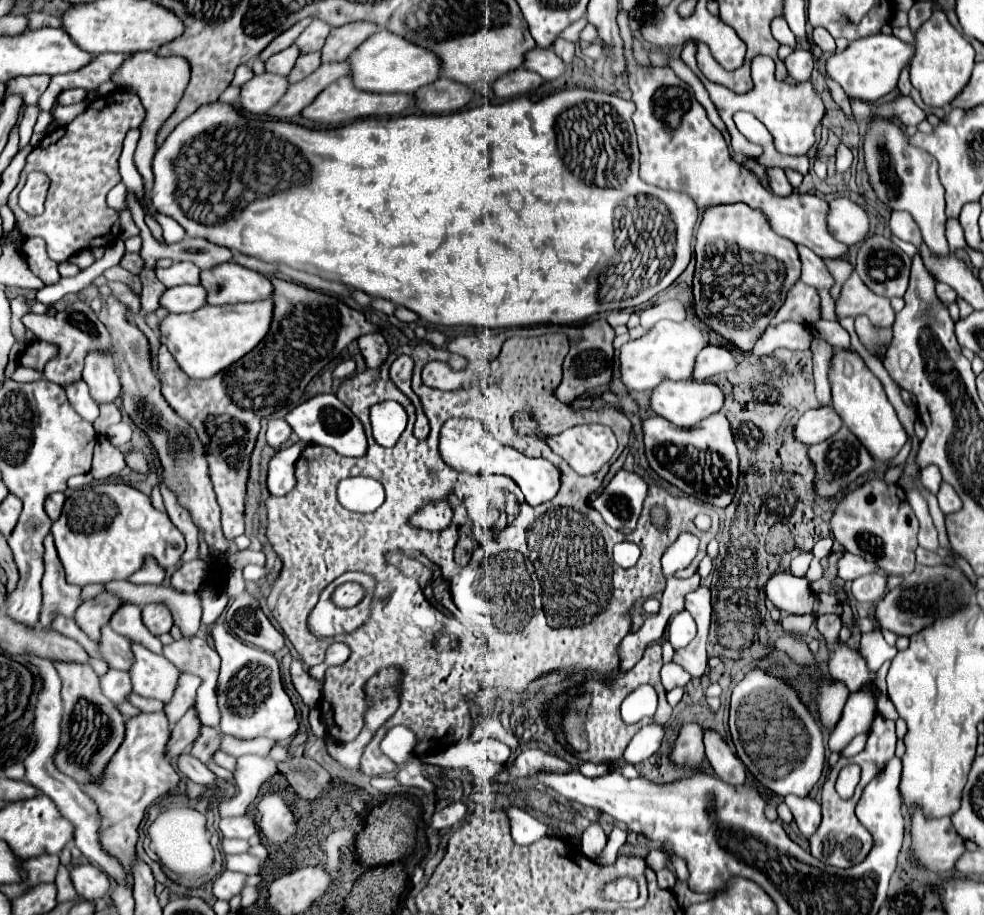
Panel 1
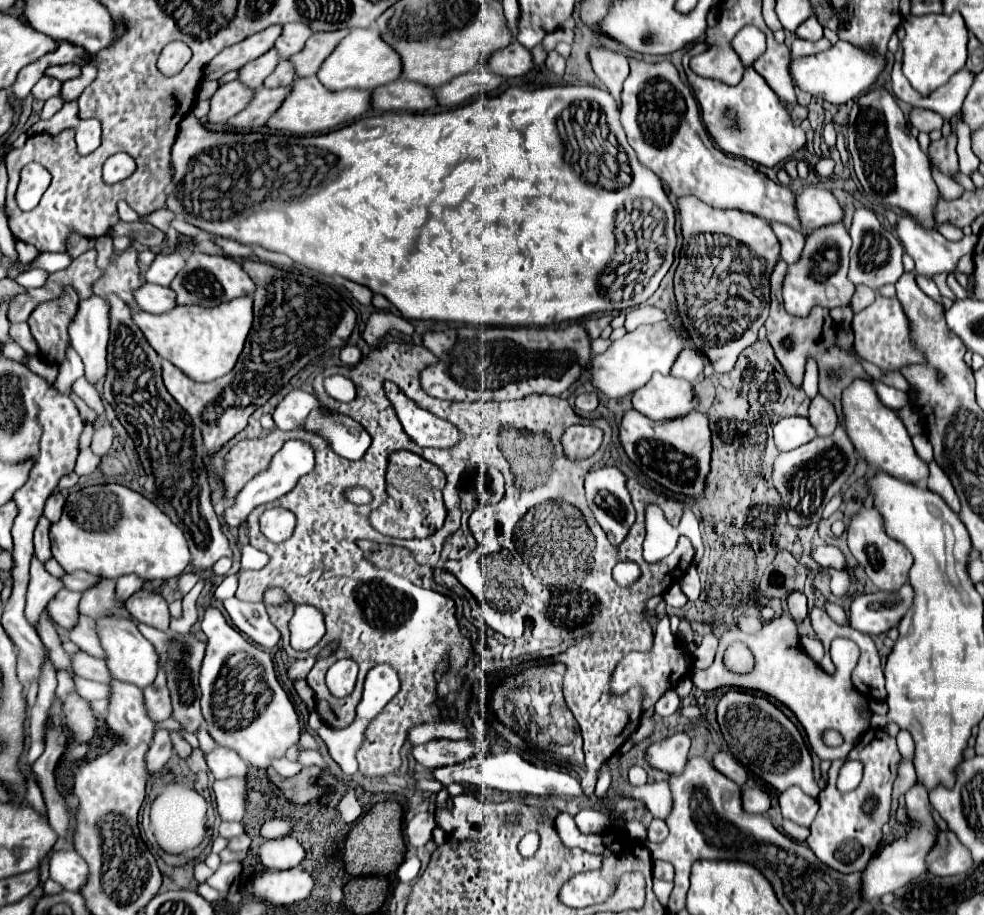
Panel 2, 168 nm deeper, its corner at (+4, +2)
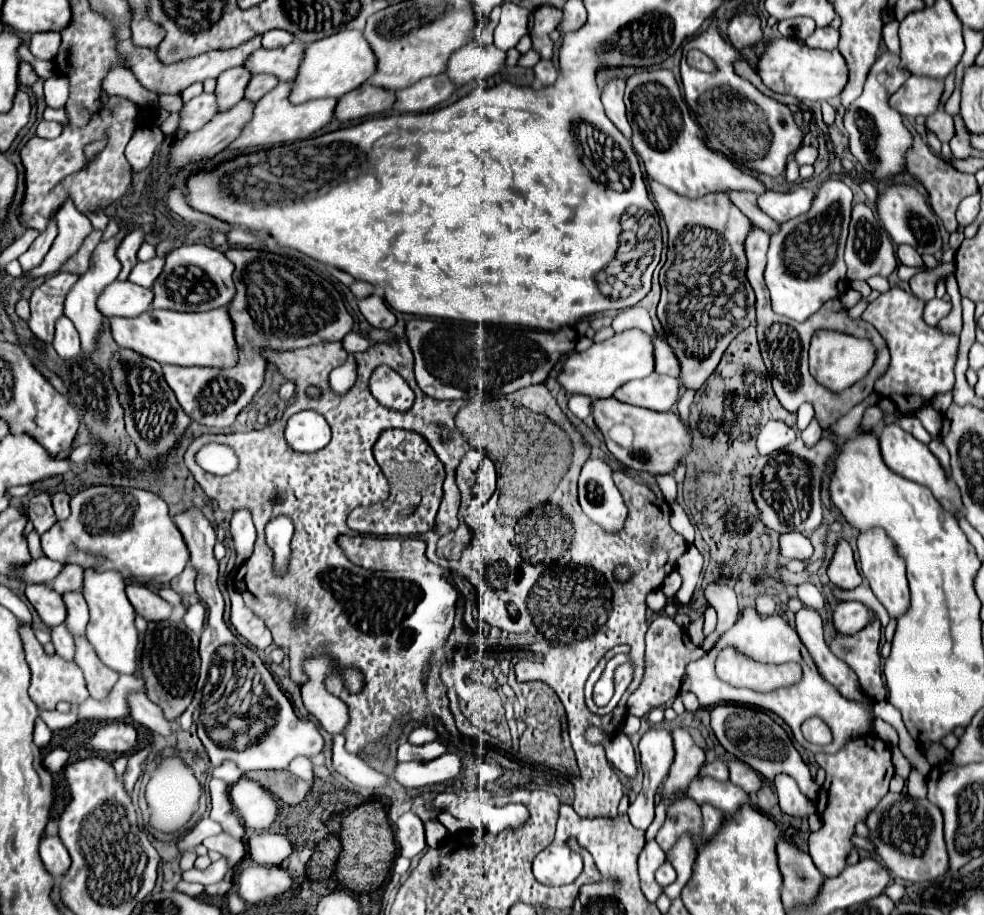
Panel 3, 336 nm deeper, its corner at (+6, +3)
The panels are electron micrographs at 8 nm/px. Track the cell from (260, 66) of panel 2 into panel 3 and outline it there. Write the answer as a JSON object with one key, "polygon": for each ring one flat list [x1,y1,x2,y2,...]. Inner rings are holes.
{"polygon":[[236,66,226,70,222,76,218,76,218,86,216,86,216,96,220,104,220,112,232,108,246,92,246,86,250,82,252,74,244,66]]}

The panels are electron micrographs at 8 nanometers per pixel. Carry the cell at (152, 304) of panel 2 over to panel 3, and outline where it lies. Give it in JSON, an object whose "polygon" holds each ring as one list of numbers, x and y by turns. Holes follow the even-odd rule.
{"polygon":[[130,280,126,282,112,282,108,288,104,288,100,300,98,300,98,308,100,312,104,312,104,316,140,316,142,312,146,312,152,306,154,300,154,292,152,288,144,288,138,284,132,284]]}

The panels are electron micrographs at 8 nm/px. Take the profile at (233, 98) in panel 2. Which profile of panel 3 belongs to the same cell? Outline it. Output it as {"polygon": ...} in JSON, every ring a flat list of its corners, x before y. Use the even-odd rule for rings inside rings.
{"polygon":[[200,94,192,98,184,108,182,108,182,122,180,128,186,132,196,132,200,130,206,122,210,122,218,114,218,100,216,94]]}

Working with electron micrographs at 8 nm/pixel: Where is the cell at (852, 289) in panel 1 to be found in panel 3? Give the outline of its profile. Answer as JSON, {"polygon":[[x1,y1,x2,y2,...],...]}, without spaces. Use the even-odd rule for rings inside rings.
{"polygon":[[890,288,886,294,868,304,862,320,870,322,882,334,892,356,888,370,876,380,874,390,890,398,900,412,914,412,934,394,942,394,954,388,958,336,948,336,938,328,928,326,920,316,920,300,916,300,916,296,900,288]]}

